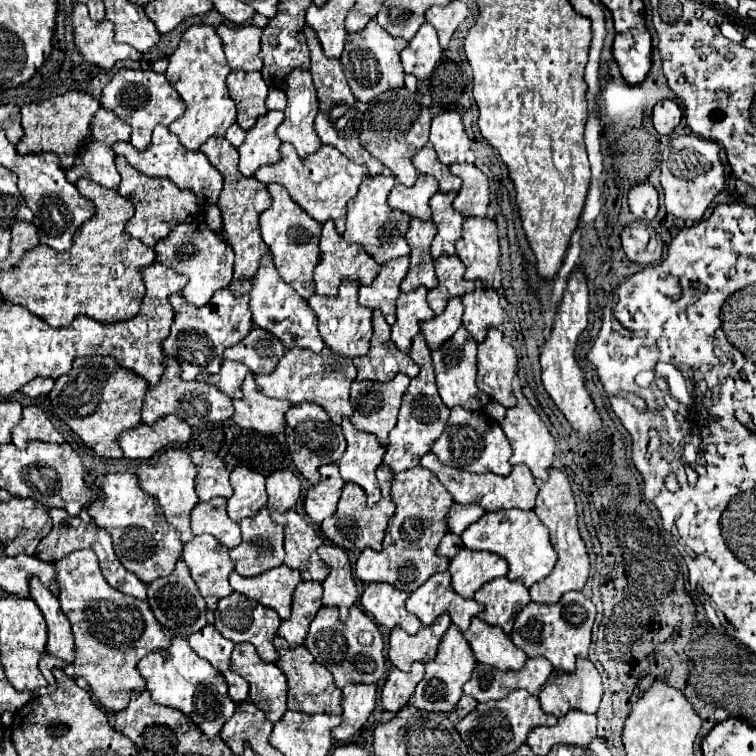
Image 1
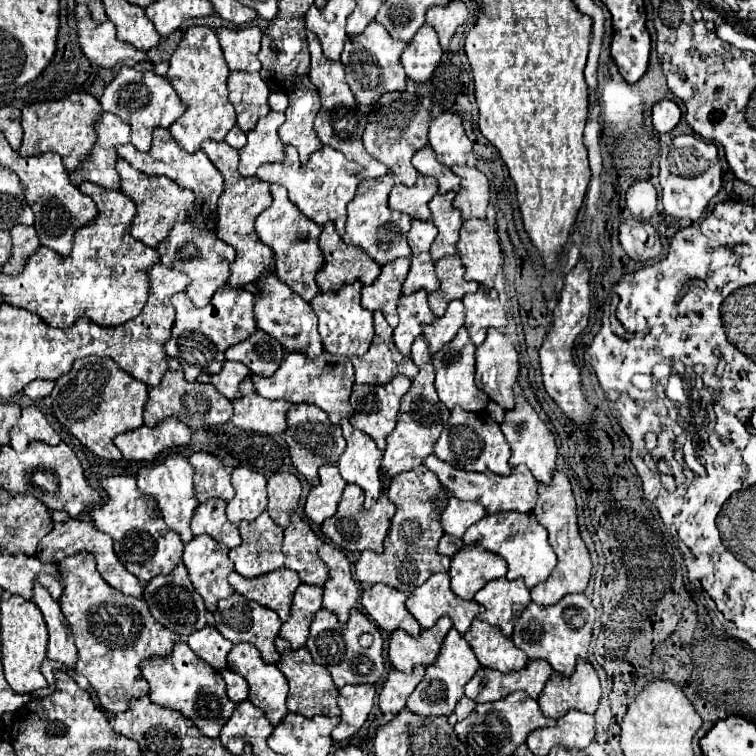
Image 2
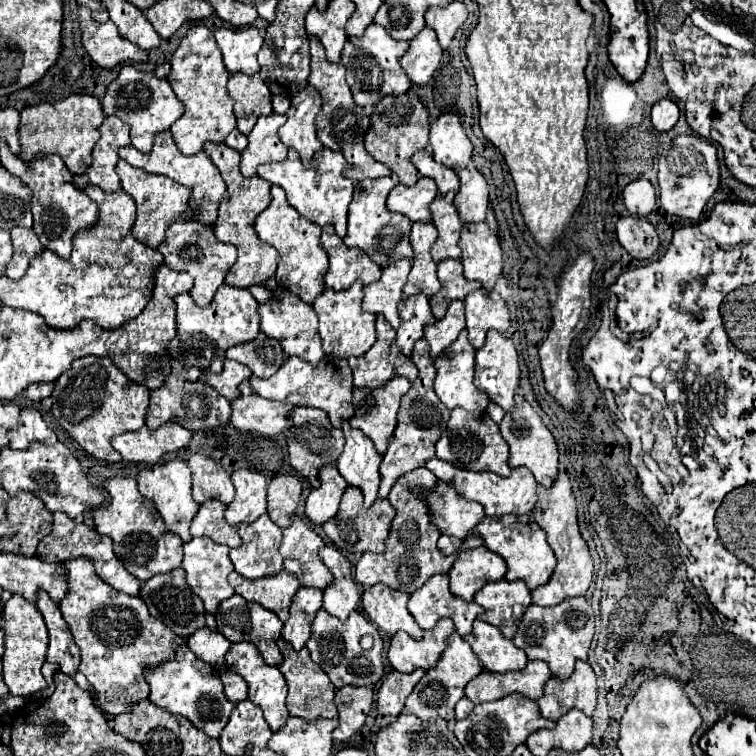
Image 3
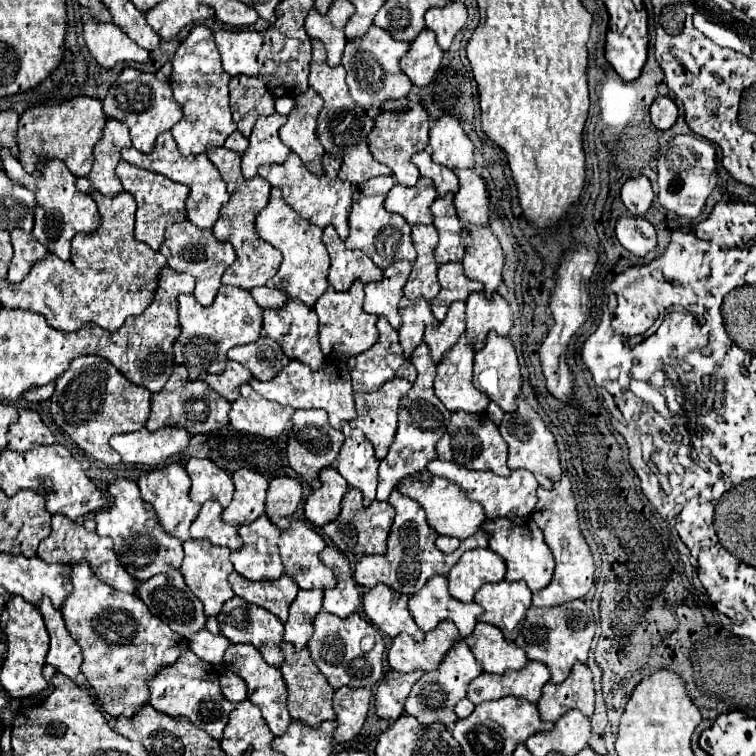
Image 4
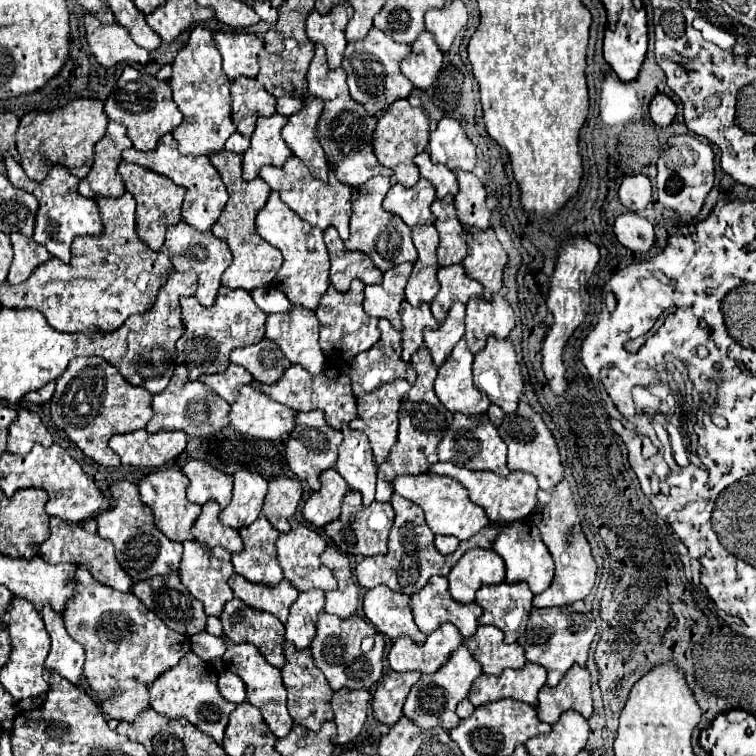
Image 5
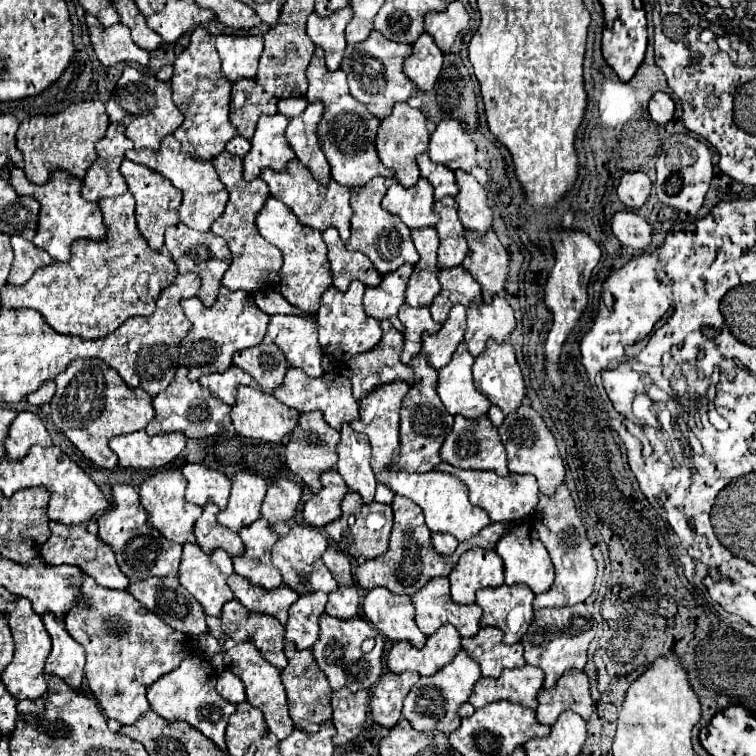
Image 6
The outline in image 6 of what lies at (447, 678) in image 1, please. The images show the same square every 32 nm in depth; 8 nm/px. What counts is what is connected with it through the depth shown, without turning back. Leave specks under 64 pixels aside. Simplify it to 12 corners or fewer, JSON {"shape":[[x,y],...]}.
{"shape":[[460,650],[422,676],[402,716],[420,732],[450,734],[480,666]]}

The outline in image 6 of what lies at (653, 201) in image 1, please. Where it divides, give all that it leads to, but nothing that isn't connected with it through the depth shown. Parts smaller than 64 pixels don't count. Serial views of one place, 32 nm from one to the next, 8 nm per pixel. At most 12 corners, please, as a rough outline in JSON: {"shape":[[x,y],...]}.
{"shape":[[644,172],[622,176],[616,192],[628,210],[638,212],[650,198]]}

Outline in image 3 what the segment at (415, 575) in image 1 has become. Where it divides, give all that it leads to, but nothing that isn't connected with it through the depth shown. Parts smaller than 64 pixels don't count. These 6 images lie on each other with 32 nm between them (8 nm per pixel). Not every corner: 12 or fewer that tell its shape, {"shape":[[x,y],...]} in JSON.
{"shape":[[424,466],[400,476],[384,554],[362,554],[356,582],[412,594],[456,556],[436,548]]}

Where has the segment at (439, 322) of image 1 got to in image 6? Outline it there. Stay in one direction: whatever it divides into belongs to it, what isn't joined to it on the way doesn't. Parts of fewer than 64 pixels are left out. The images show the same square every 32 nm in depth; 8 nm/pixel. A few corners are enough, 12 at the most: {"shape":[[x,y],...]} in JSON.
{"shape":[[454,304],[436,334],[422,336],[422,350],[440,370],[466,330],[466,308]]}

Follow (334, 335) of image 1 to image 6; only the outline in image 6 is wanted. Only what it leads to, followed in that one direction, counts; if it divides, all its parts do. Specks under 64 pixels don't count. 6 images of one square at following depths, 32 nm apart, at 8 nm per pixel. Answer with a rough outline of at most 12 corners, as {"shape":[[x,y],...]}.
{"shape":[[364,284],[330,286],[316,320],[326,356],[350,360],[380,342]]}

